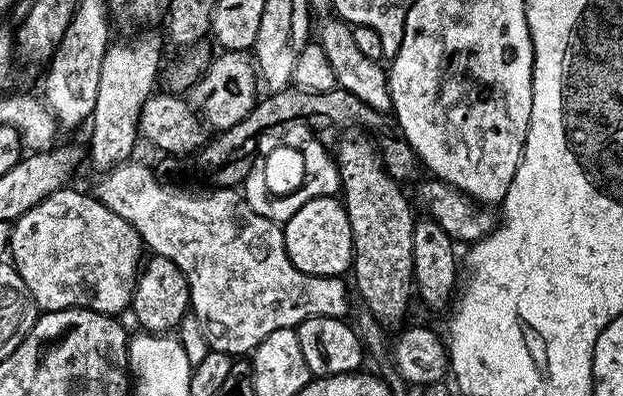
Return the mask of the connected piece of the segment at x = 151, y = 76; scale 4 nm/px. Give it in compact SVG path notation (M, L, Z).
M147 34L144 38L139 38L136 42L115 42L108 45L105 52L105 60L101 60L101 84L97 84L97 104L93 108L89 119L91 126L91 154L89 150L89 160L99 169L99 172L106 172L119 166L122 162L128 161L135 150L135 138L140 137L139 117L143 111L143 105L151 97L156 89L155 77L160 77L159 61L163 58L164 39L158 38L155 34Z

